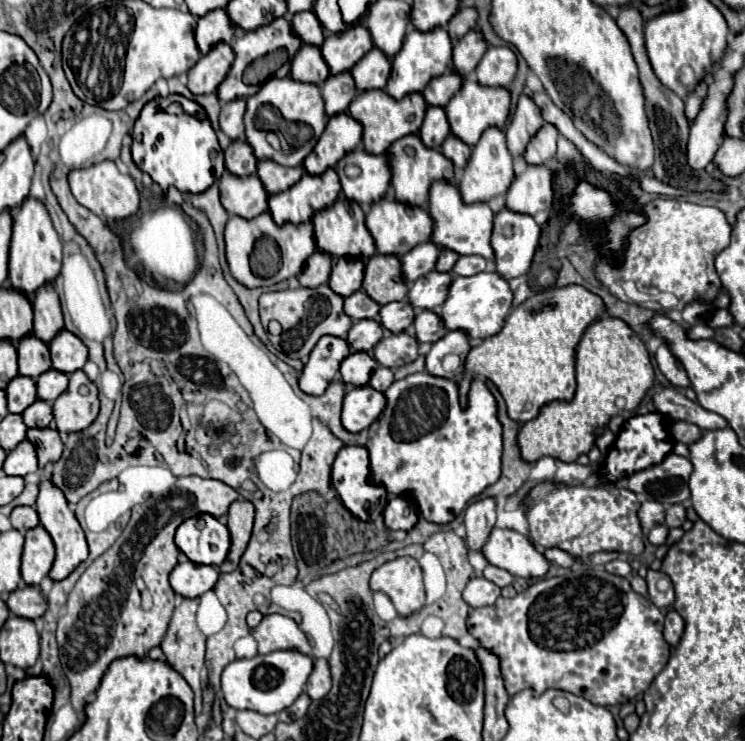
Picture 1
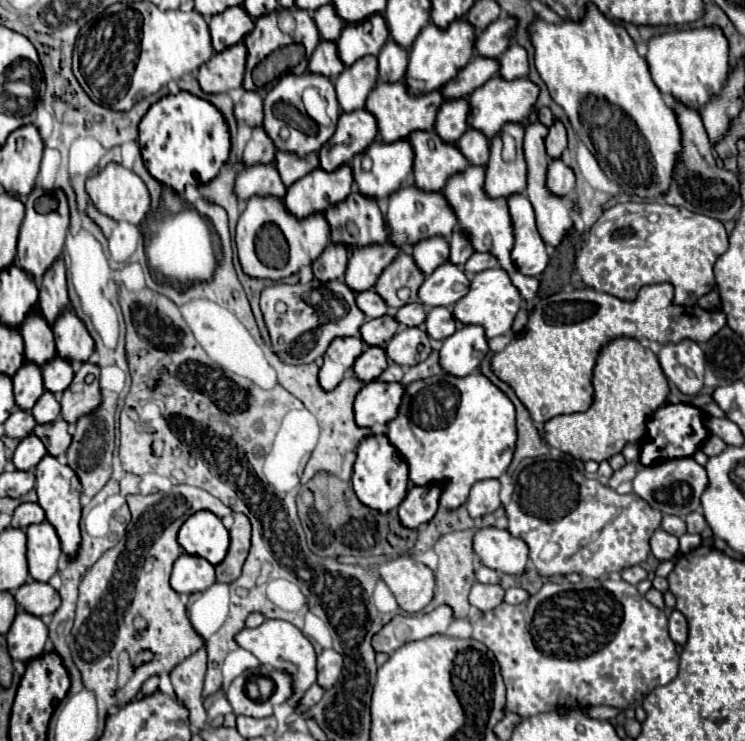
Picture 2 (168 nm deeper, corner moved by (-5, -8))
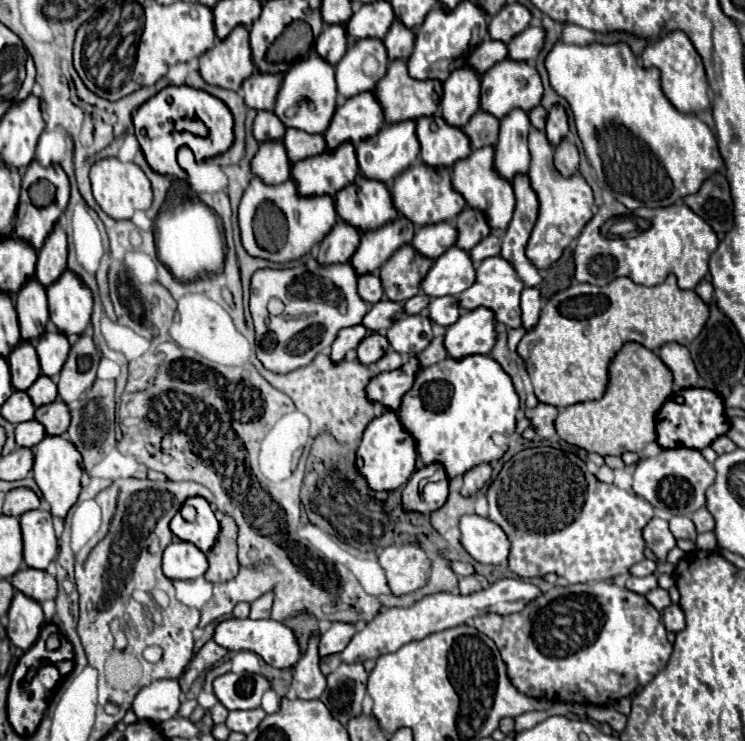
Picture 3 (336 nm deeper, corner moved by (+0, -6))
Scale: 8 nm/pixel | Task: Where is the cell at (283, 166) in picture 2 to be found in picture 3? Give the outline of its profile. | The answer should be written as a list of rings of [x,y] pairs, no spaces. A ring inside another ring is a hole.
[[[288,128],[284,134],[284,144],[288,150],[290,162],[304,160],[310,156],[318,156],[326,152],[326,140],[324,134],[308,134],[298,128]]]

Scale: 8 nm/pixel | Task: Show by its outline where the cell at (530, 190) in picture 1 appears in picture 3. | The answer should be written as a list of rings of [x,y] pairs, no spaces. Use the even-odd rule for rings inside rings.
[[[564,138],[564,140],[556,146],[554,164],[556,164],[556,168],[558,168],[560,174],[572,176],[572,174],[576,172],[576,168],[578,168],[578,148]]]

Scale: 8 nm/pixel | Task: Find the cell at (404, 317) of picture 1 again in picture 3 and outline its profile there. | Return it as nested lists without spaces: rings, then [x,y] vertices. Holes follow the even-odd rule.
[[[418,294],[418,296],[412,296],[404,304],[404,310],[406,310],[406,314],[420,314],[428,306],[428,302],[430,302],[430,298],[426,294]]]

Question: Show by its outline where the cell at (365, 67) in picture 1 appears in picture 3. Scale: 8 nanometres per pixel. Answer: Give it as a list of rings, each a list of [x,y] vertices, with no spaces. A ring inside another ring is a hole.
[[[394,20],[392,28],[384,36],[384,44],[388,48],[390,60],[394,60],[394,58],[408,60],[408,56],[412,54],[412,48],[414,48],[414,40],[416,40],[414,30],[404,26],[400,20]]]

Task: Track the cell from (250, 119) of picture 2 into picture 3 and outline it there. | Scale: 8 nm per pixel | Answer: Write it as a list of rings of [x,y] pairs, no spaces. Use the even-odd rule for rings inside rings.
[[[254,72],[248,80],[244,80],[242,90],[244,90],[244,102],[248,108],[256,110],[272,110],[276,96],[280,92],[284,74],[262,74]]]

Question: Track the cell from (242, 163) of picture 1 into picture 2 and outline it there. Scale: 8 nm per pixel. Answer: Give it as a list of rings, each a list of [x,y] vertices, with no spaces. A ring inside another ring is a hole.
[[[261,126],[257,130],[253,130],[251,140],[245,144],[241,162],[245,166],[255,166],[255,164],[271,164],[275,158],[275,146],[269,140],[269,136],[261,130]]]

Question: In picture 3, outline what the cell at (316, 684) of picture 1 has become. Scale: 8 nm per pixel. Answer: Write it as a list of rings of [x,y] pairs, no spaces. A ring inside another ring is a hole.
[[[334,622],[330,630],[326,630],[320,638],[320,656],[340,652],[340,648],[346,648],[348,640],[358,632],[354,624],[348,622]]]

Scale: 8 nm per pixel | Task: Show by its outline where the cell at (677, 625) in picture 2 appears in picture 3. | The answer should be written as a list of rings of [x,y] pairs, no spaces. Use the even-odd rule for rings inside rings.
[[[672,604],[668,606],[664,612],[662,612],[662,622],[666,626],[666,630],[670,632],[680,632],[684,628],[684,612],[678,604]]]

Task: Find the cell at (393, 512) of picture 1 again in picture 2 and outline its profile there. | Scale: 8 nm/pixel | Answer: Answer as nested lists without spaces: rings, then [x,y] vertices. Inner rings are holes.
[[[413,486],[405,500],[401,502],[399,506],[399,522],[405,526],[405,528],[419,528],[421,524],[427,524],[433,516],[425,516],[425,488],[421,486]]]

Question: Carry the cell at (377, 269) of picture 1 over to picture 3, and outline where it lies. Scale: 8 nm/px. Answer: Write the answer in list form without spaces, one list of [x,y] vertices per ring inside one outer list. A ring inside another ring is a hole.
[[[410,244],[398,248],[380,268],[380,278],[388,300],[406,302],[408,298],[416,296],[420,292],[420,282],[432,264],[432,258],[422,256]]]

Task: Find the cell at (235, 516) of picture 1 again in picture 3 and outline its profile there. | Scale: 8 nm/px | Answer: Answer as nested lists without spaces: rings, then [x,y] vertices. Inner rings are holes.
[[[216,514],[220,522],[220,534],[216,544],[206,552],[210,568],[204,578],[212,584],[232,580],[238,574],[238,560],[236,560],[236,536],[238,528],[236,522],[226,514]]]

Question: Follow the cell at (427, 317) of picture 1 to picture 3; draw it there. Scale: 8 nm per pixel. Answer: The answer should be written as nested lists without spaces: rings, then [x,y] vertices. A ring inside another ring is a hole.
[[[440,296],[430,300],[430,320],[440,326],[450,326],[460,318],[460,304],[454,296]]]

